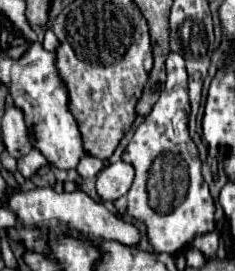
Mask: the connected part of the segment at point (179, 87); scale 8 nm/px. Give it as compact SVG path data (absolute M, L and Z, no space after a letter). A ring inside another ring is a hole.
M169 53L165 61L167 87L155 103L153 111L135 129L133 139L123 151L123 161L131 163L137 171L137 183L127 195L115 201L121 215L131 215L147 225L147 237L155 253L177 255L179 249L189 247L191 239L199 233L215 229L215 201L201 175L201 161L195 143L187 131L189 95L185 59L179 53ZM133 155L141 155L133 159ZM155 199L155 207L151 207Z

